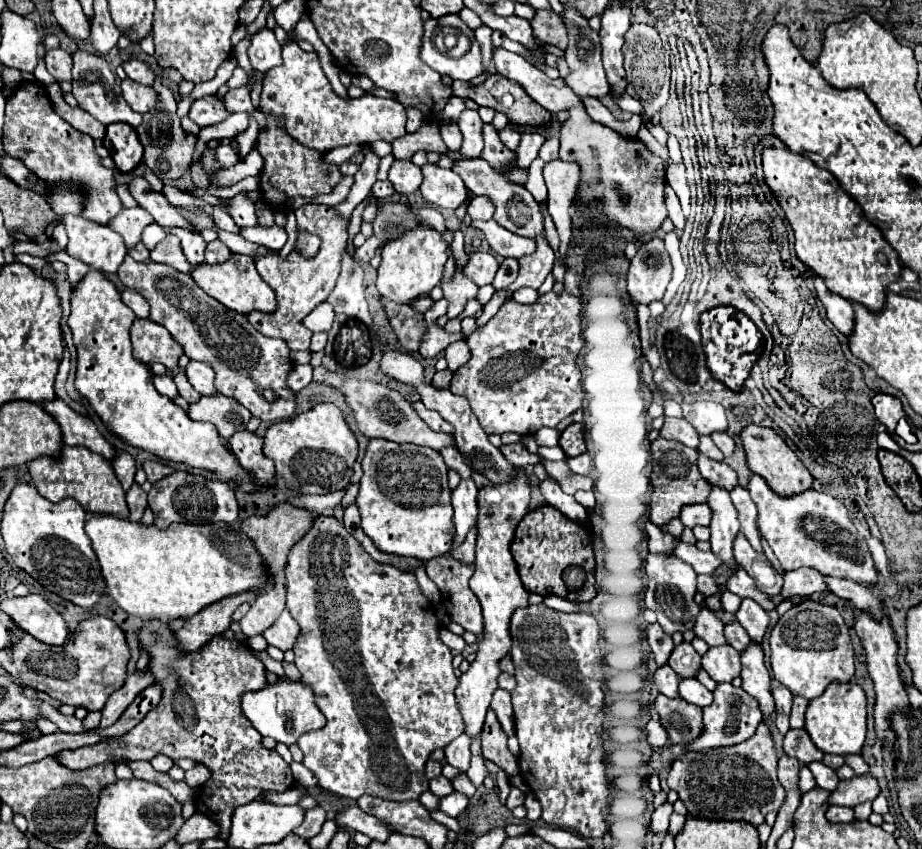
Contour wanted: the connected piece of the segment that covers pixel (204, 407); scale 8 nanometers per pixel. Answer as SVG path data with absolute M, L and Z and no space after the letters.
M215 394L211 398L201 396L199 402L191 404L187 414L191 420L203 420L215 424L223 440L229 440L235 432L245 430L247 422L251 420L251 412L245 406L223 394Z

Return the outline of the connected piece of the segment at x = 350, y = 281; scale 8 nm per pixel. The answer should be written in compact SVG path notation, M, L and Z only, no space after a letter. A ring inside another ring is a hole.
M349 254L343 256L337 286L327 300L329 304L333 304L337 314L345 314L365 322L371 328L371 336L375 338L375 330L371 326L371 316L365 302L365 294L363 294L363 270Z

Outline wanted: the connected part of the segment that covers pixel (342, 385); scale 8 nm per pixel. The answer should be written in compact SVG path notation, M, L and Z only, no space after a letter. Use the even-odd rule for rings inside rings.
M323 366L313 370L313 380L325 380L325 382L331 382L333 386L339 386L339 390L343 390L349 406L355 412L357 426L367 438L385 438L385 440L393 440L393 442L411 442L411 444L419 444L419 446L429 446L433 450L443 450L445 446L455 444L453 434L431 430L417 416L417 412L411 408L411 404L399 392L395 392L395 390L383 386L383 384L367 382L367 380L345 380L339 374L327 374L327 370Z

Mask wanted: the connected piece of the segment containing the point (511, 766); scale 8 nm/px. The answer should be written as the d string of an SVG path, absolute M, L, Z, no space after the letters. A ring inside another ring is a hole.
M489 708L485 726L481 732L481 744L483 744L483 758L495 762L499 768L503 768L509 776L519 774L517 758L507 748L507 734L503 732L495 712Z

